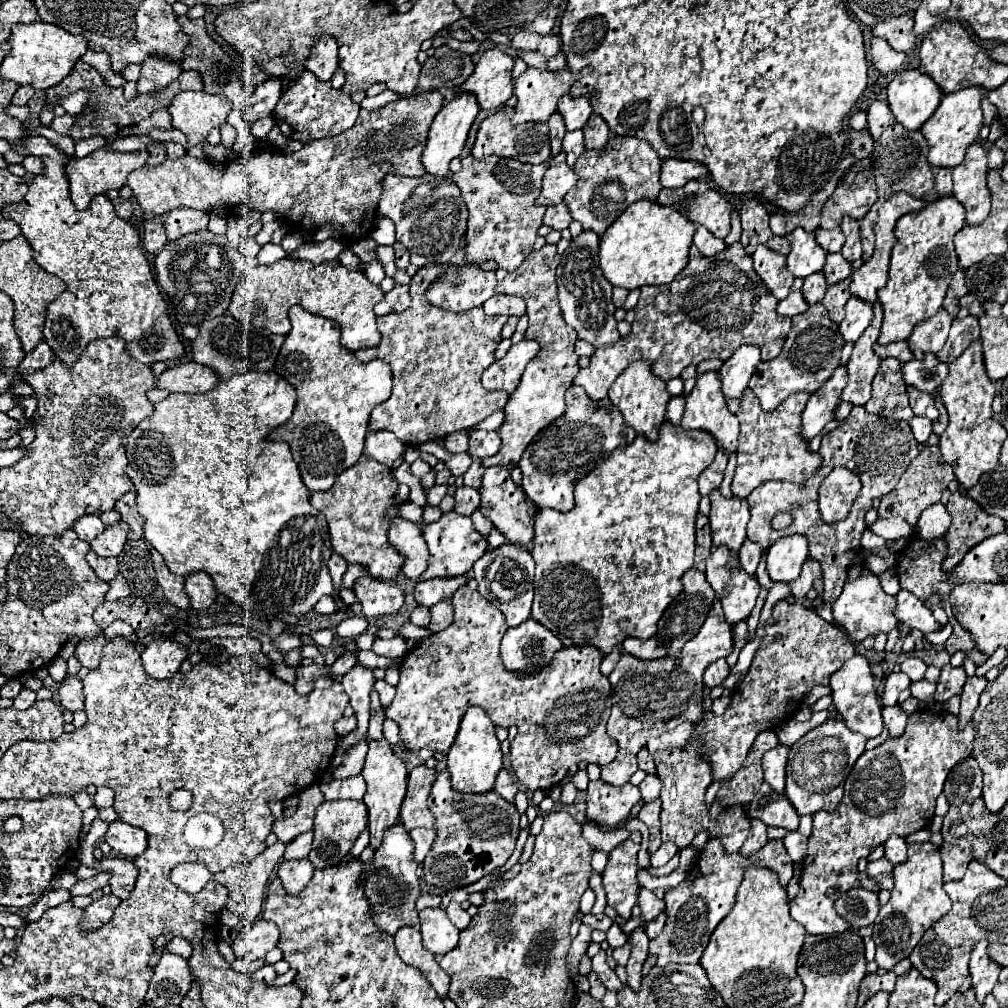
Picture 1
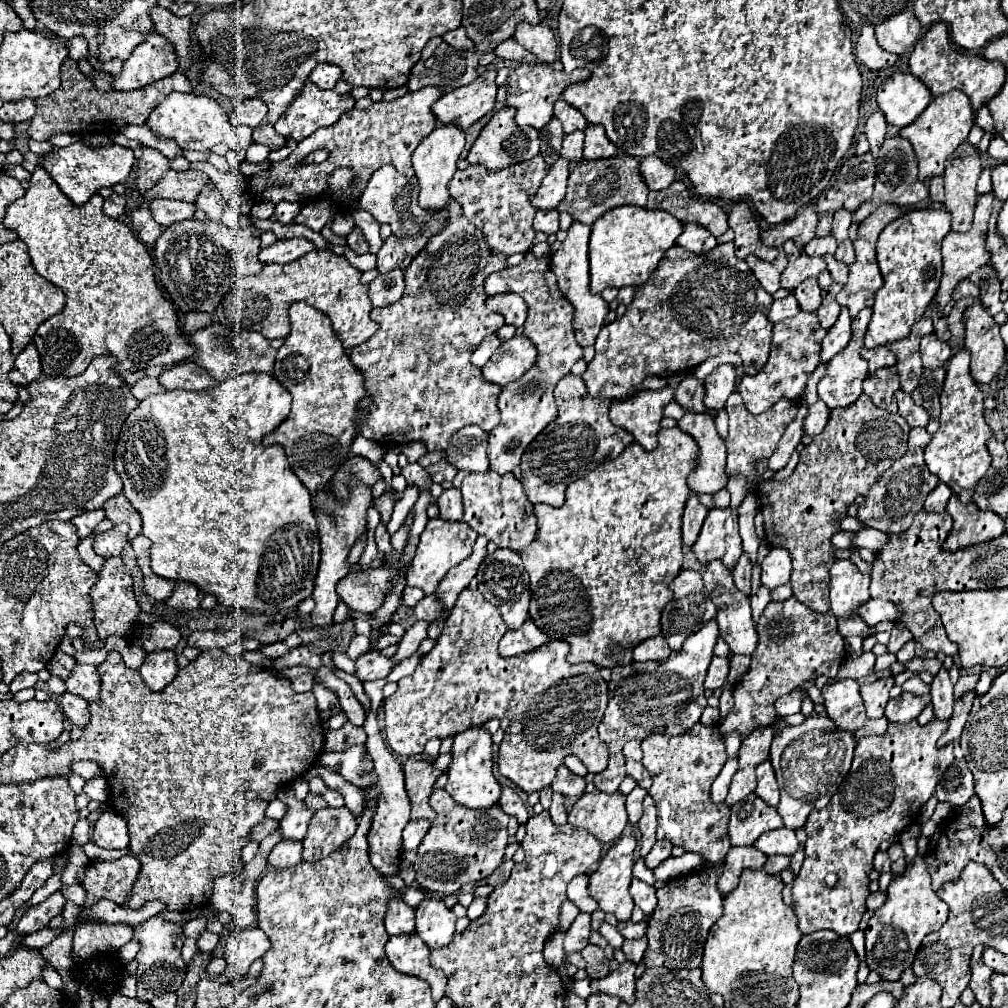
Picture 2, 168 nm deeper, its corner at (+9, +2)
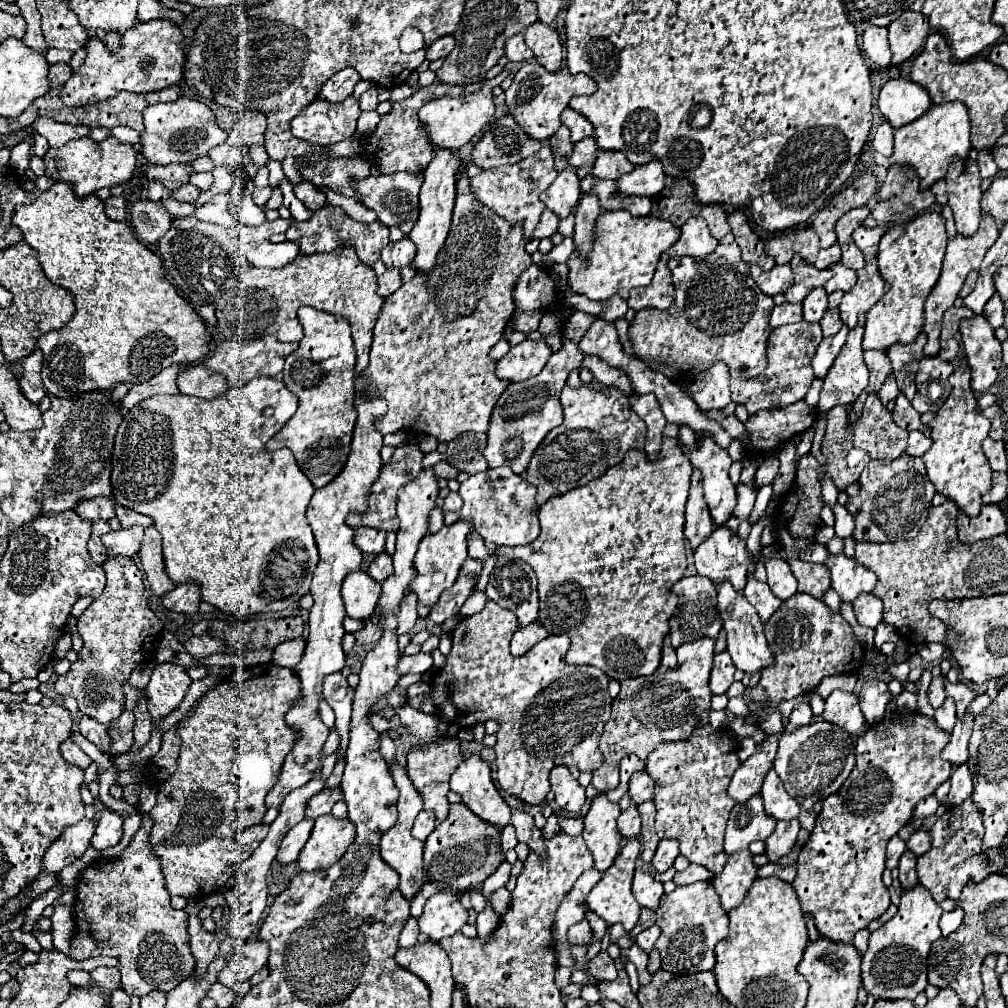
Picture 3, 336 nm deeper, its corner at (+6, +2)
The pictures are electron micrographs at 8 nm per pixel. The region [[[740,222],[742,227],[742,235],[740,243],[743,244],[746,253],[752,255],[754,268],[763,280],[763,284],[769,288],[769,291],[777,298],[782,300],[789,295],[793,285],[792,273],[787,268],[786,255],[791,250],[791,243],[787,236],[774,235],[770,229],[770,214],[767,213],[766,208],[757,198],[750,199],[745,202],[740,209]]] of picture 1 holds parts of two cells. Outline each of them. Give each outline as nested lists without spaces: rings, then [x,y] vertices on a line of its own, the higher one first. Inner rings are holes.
[[[757,198],[745,202],[740,209],[742,235],[740,243],[746,253],[752,255],[757,246],[765,245],[774,253],[786,256],[791,250],[787,236],[774,235],[770,229],[770,214]]]
[[[765,245],[757,246],[752,254],[754,268],[763,280],[763,284],[769,288],[769,291],[777,298],[782,300],[789,295],[793,285],[792,273],[787,268],[786,256],[774,253]]]

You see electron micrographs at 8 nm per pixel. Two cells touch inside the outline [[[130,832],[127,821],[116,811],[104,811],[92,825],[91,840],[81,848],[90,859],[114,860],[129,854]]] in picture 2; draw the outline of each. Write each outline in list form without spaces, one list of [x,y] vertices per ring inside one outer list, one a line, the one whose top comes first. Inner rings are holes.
[[[111,809],[104,811],[92,825],[91,840],[104,849],[126,849],[130,844],[130,832],[126,819]]]
[[[94,840],[88,841],[86,845],[82,845],[81,848],[82,850],[84,850],[84,853],[91,861],[114,860],[129,854],[129,847],[126,847],[126,849],[122,850],[104,849],[102,847],[99,847],[99,845],[96,845],[96,843],[94,843]]]

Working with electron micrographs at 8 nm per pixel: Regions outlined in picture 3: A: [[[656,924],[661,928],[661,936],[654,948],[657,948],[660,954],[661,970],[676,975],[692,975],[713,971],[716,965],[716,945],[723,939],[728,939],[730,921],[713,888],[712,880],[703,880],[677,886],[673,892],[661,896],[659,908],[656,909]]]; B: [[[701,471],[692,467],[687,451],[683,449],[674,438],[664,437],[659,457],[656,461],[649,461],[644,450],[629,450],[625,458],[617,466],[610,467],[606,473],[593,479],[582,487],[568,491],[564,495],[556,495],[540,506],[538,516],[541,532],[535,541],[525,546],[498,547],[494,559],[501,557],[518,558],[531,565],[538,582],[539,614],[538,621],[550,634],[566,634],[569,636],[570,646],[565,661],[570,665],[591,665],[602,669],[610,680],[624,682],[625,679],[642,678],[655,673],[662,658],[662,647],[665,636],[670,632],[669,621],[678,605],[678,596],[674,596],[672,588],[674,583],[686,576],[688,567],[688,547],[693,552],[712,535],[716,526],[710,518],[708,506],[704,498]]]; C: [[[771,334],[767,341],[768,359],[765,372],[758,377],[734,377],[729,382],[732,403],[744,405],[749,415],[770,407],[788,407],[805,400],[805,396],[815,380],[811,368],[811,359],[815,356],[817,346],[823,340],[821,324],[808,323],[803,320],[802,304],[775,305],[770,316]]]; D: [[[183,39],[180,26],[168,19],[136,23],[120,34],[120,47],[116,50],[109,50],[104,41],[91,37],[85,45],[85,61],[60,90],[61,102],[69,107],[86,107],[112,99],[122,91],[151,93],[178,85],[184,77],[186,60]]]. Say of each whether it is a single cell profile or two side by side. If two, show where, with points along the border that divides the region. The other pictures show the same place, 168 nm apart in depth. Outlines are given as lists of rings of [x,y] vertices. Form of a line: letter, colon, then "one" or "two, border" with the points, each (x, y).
A: one
B: two, border (694, 468), (690, 474), (688, 497), (683, 515), (683, 536), (687, 547)
C: two, border (802, 320), (777, 326), (772, 330)
D: one

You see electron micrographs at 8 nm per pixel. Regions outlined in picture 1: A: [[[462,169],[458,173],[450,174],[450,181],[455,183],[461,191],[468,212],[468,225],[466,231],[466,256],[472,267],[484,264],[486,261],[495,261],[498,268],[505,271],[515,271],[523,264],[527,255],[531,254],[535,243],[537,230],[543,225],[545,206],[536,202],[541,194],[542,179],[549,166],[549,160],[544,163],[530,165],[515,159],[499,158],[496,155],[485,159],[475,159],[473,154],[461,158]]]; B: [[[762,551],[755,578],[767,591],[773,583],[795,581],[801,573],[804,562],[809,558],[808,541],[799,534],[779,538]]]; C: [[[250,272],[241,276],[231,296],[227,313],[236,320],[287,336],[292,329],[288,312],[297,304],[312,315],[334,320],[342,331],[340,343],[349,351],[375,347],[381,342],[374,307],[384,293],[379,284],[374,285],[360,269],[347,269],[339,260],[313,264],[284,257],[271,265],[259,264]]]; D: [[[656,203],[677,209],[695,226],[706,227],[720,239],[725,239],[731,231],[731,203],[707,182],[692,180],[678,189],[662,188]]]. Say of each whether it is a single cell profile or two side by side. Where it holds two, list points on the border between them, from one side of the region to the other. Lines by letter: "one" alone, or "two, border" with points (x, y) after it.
A: one
B: two, border (769, 546), (765, 554), (765, 569), (773, 582)
C: one
D: one

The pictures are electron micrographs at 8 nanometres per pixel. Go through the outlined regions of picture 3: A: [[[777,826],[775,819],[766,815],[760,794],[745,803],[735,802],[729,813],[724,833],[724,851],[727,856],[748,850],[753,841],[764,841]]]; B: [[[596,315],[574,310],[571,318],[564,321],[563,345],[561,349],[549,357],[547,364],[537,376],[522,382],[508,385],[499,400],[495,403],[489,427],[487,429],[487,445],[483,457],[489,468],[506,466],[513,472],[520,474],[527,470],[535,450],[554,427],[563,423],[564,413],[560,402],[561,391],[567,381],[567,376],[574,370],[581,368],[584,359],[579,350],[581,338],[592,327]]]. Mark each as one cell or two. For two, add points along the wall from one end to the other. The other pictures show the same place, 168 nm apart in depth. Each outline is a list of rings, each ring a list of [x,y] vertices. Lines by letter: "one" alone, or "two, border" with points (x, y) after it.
A: one
B: one

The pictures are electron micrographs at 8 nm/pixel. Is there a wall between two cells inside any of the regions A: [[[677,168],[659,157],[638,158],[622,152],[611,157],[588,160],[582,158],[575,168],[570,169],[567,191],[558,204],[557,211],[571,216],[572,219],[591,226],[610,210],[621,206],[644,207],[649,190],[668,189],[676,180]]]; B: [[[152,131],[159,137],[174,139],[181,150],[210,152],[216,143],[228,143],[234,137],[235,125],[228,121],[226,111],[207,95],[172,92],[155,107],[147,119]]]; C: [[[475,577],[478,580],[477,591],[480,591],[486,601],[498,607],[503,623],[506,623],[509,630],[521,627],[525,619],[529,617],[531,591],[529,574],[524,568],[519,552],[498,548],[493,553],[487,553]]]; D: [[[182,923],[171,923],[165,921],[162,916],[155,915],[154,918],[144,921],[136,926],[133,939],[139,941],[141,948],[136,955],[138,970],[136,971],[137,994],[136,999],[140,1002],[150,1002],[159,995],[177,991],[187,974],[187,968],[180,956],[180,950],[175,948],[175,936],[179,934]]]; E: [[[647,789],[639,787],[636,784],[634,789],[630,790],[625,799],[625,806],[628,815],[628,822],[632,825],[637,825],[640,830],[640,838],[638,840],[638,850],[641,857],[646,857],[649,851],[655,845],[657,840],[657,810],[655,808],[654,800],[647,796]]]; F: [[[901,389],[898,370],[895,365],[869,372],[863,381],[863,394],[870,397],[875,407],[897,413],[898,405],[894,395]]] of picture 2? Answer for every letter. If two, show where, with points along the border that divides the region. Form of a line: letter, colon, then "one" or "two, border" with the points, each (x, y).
A: two, border (640, 158), (639, 171), (649, 189)
B: one
C: one
D: one
E: two, border (647, 796), (642, 801), (642, 813), (637, 824)
F: one

